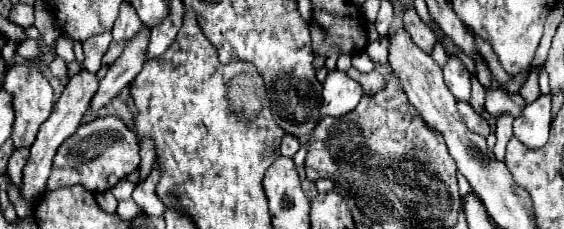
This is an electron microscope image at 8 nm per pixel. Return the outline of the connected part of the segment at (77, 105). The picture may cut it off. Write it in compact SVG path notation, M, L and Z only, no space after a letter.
M80 71L78 75L70 77L70 81L66 83L66 89L62 93L62 97L58 99L58 103L54 105L50 117L46 119L46 123L40 127L38 135L36 135L36 141L34 145L30 147L30 157L24 165L24 177L22 177L22 187L20 187L20 195L26 203L30 205L36 205L36 199L40 199L40 195L44 195L46 191L46 181L50 177L50 169L52 169L52 159L58 151L58 147L70 137L76 133L76 129L80 127L82 123L82 117L90 105L90 99L94 97L94 93L98 91L98 83L100 79L94 75L94 73L88 73L88 71Z

